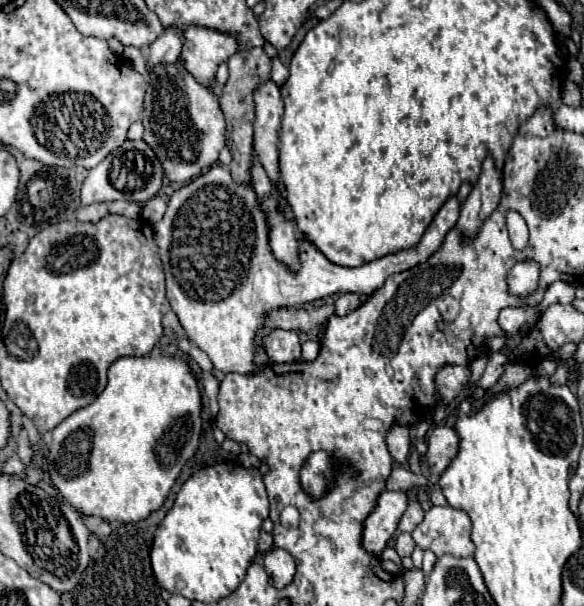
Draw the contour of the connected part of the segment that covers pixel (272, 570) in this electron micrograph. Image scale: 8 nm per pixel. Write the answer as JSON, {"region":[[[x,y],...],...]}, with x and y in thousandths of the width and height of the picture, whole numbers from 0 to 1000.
{"region":[[[476,903],[462,906],[452,916],[452,939],[462,952],[462,962],[476,972],[490,969],[503,955],[503,946],[507,946],[507,932],[503,932],[500,916],[486,906],[476,906]]]}

